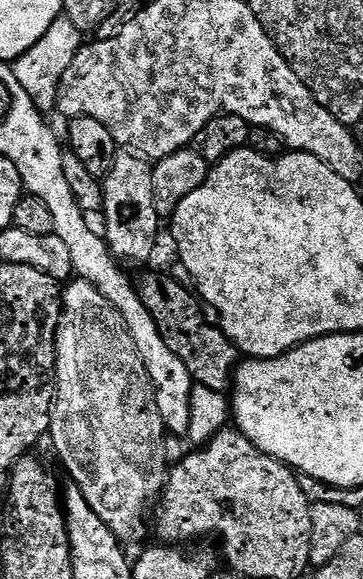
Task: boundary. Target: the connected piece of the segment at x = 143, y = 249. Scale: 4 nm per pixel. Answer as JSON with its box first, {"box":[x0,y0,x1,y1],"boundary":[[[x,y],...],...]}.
{"box":[103,154,159,264],"boundary":[[[118,154],[111,173],[105,176],[104,210],[105,231],[103,238],[109,244],[113,258],[122,264],[145,263],[157,247],[157,222],[159,216],[155,209],[155,197],[151,189],[153,168],[150,160],[140,159],[138,155]]]}

